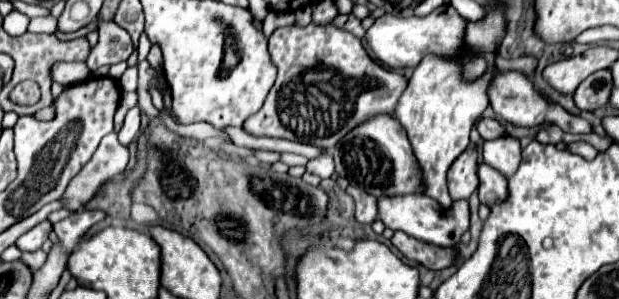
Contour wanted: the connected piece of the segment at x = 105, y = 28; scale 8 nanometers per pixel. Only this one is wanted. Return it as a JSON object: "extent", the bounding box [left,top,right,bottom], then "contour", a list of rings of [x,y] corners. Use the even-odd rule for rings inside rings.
{"extent":[85,20,133,72],"contour":[[[97,20],[97,32],[99,32],[99,42],[95,48],[91,48],[91,54],[85,60],[91,72],[105,64],[111,66],[125,62],[131,56],[133,52],[131,36],[121,26],[117,26],[115,22]]]}

